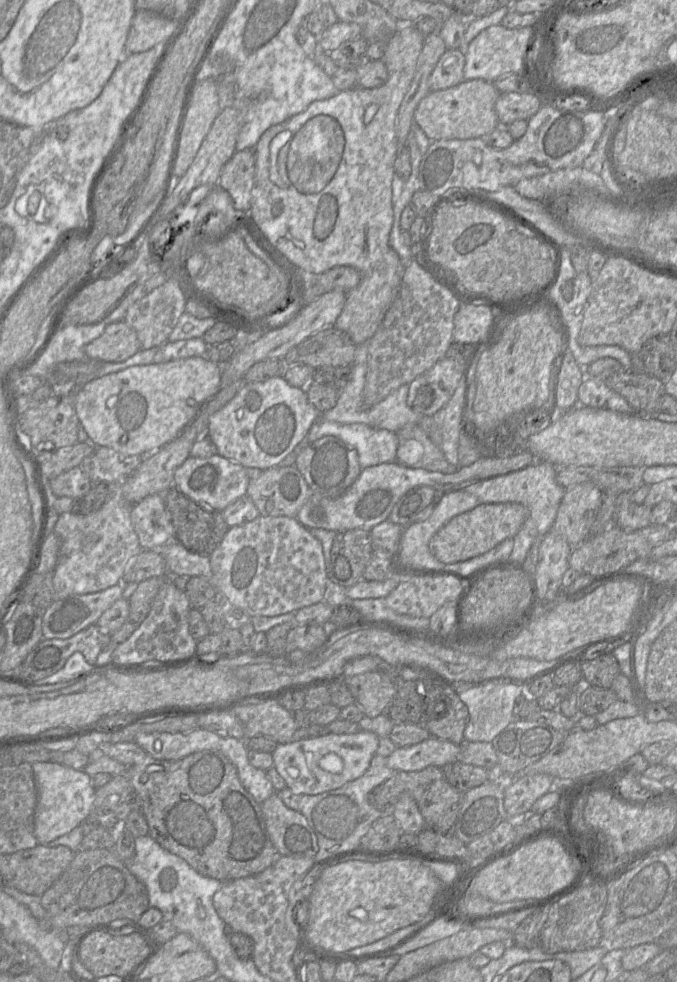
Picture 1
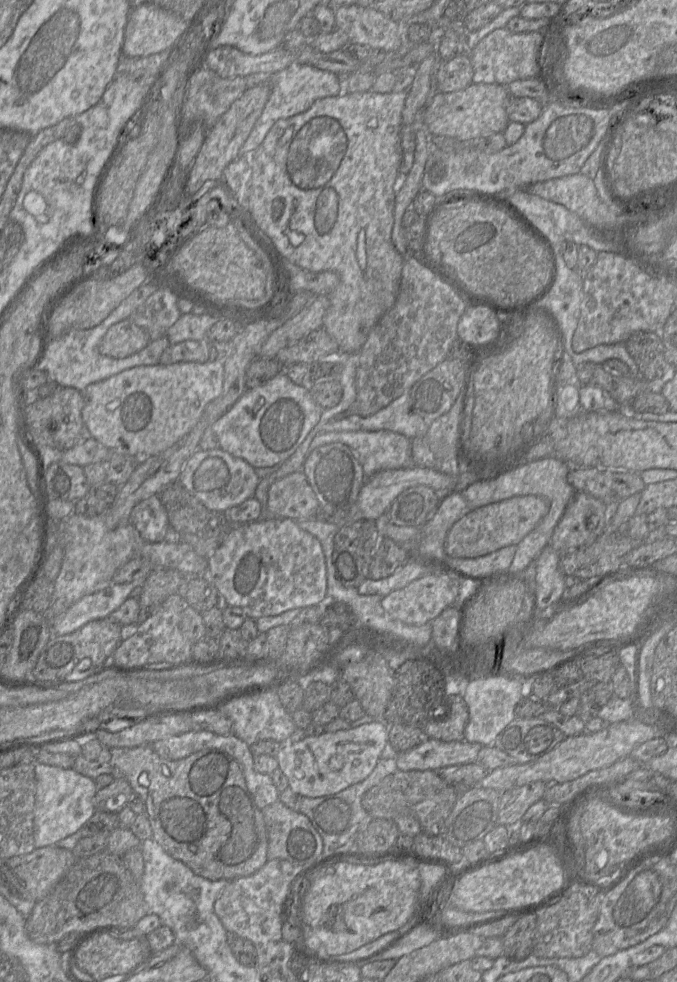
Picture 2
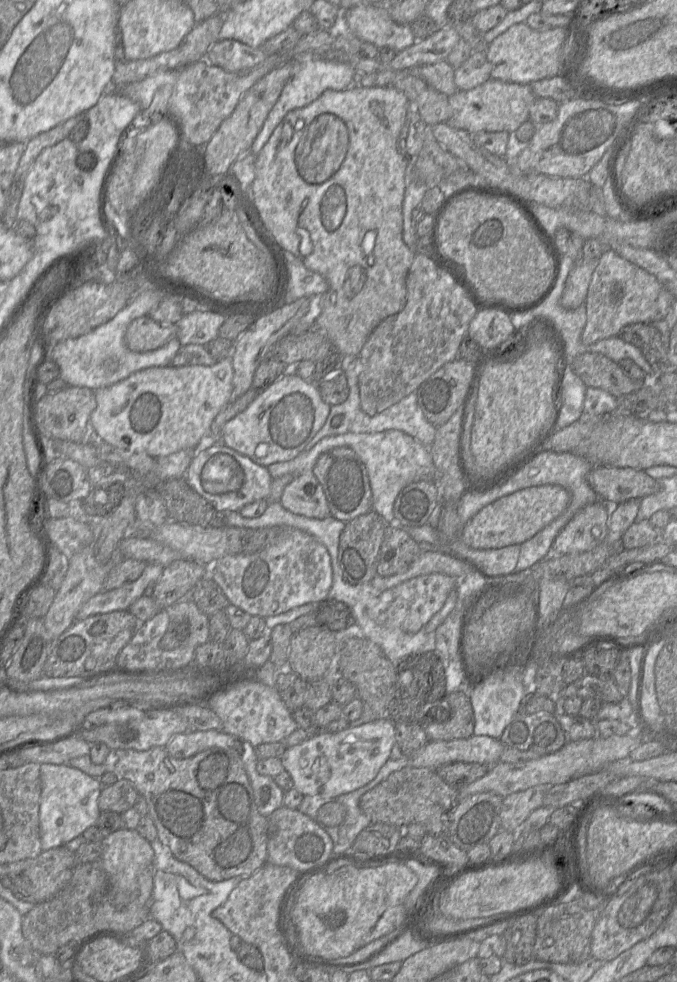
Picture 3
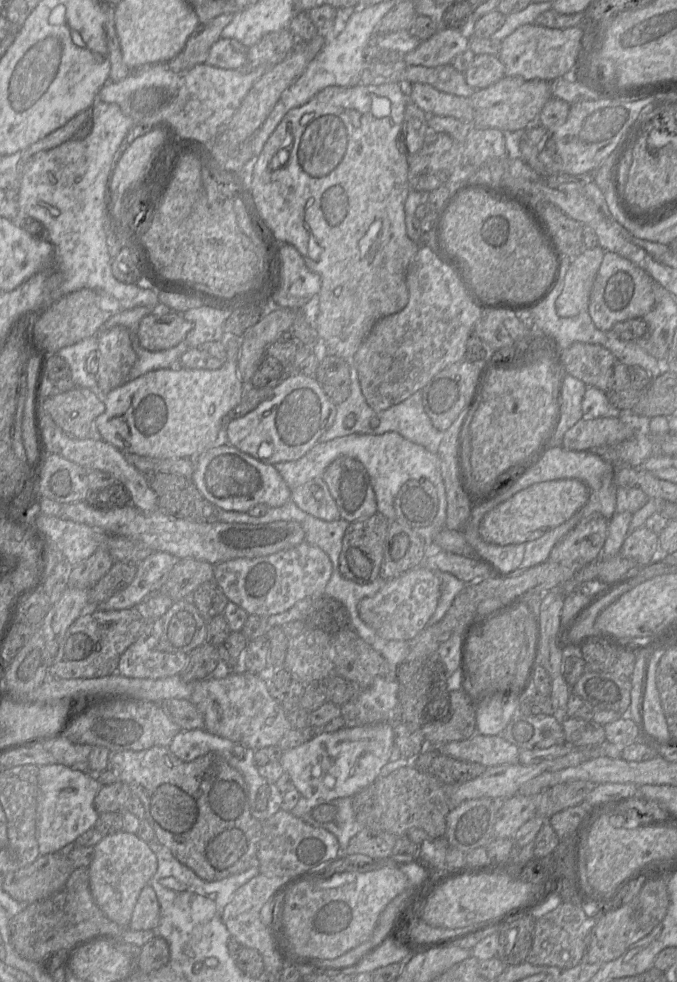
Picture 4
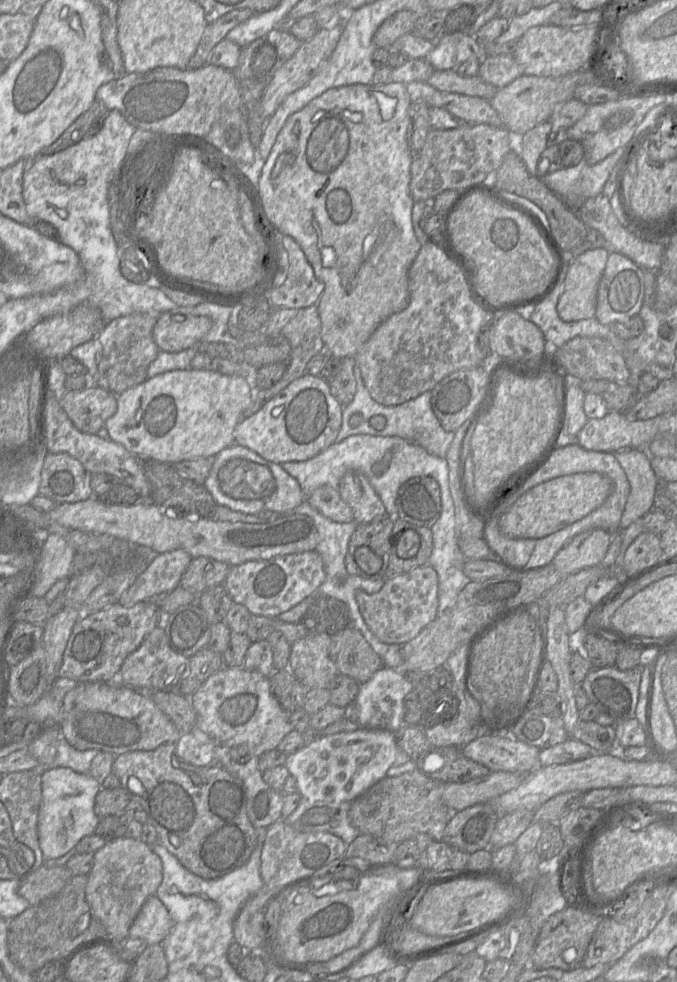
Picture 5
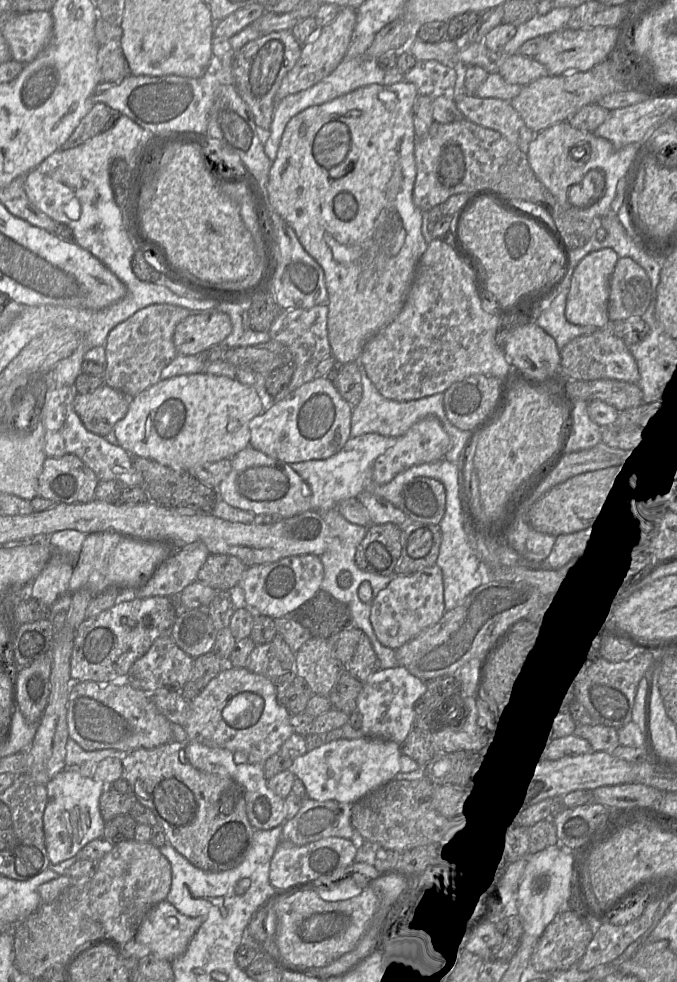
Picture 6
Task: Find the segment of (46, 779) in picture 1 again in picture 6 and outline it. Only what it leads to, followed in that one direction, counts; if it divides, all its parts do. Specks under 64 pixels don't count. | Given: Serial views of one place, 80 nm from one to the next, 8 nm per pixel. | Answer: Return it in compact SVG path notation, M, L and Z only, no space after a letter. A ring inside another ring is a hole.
M63 770L46 784L47 804L43 814L45 846L51 864L58 864L77 855L89 842L103 838L105 821L99 799L107 785L77 772Z

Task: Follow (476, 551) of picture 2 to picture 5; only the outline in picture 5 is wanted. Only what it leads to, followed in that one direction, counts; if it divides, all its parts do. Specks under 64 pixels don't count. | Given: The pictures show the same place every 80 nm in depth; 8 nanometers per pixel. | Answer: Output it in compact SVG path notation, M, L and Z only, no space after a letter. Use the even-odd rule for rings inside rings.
M597 472L551 479L532 487L499 515L501 532L512 538L540 539L584 518L603 504L612 491L611 480Z

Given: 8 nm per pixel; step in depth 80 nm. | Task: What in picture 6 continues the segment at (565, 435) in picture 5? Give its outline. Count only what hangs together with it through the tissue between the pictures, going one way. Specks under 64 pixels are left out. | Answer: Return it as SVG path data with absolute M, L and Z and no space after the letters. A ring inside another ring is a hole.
M573 400L570 416L571 426L563 448L563 456L591 449L601 441L600 426L589 418L586 401Z

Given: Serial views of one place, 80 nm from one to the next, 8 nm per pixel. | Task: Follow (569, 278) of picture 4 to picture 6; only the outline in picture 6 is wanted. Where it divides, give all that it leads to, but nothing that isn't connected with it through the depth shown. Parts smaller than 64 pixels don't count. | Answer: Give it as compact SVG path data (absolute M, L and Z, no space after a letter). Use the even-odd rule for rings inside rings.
M602 248L588 253L577 263L566 292L565 317L568 322L607 328L609 280L618 259L613 249Z

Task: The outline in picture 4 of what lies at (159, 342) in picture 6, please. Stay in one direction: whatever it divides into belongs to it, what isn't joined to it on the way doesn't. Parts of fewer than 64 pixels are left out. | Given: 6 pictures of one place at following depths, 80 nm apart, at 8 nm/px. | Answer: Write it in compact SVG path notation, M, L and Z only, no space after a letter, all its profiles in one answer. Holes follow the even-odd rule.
M115 326L102 331L96 359L96 379L103 393L129 382L128 375L137 361L129 330L123 326Z

